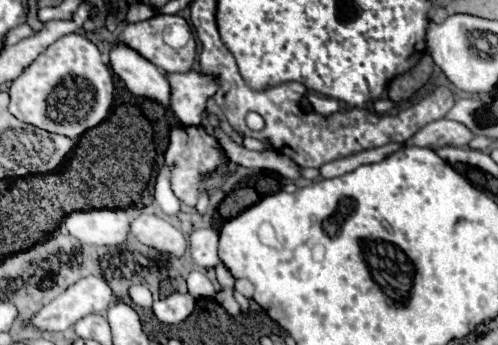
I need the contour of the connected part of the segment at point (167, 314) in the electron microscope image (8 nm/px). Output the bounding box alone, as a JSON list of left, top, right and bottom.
[152,294,194,324]

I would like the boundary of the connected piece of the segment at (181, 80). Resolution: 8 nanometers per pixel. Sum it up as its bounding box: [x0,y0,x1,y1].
[166,72,218,126]

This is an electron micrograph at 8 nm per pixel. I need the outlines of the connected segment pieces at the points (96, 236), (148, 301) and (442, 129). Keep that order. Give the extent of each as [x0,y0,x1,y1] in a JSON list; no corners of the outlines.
[[58,210,130,246],[128,284,152,308],[404,120,472,150]]

